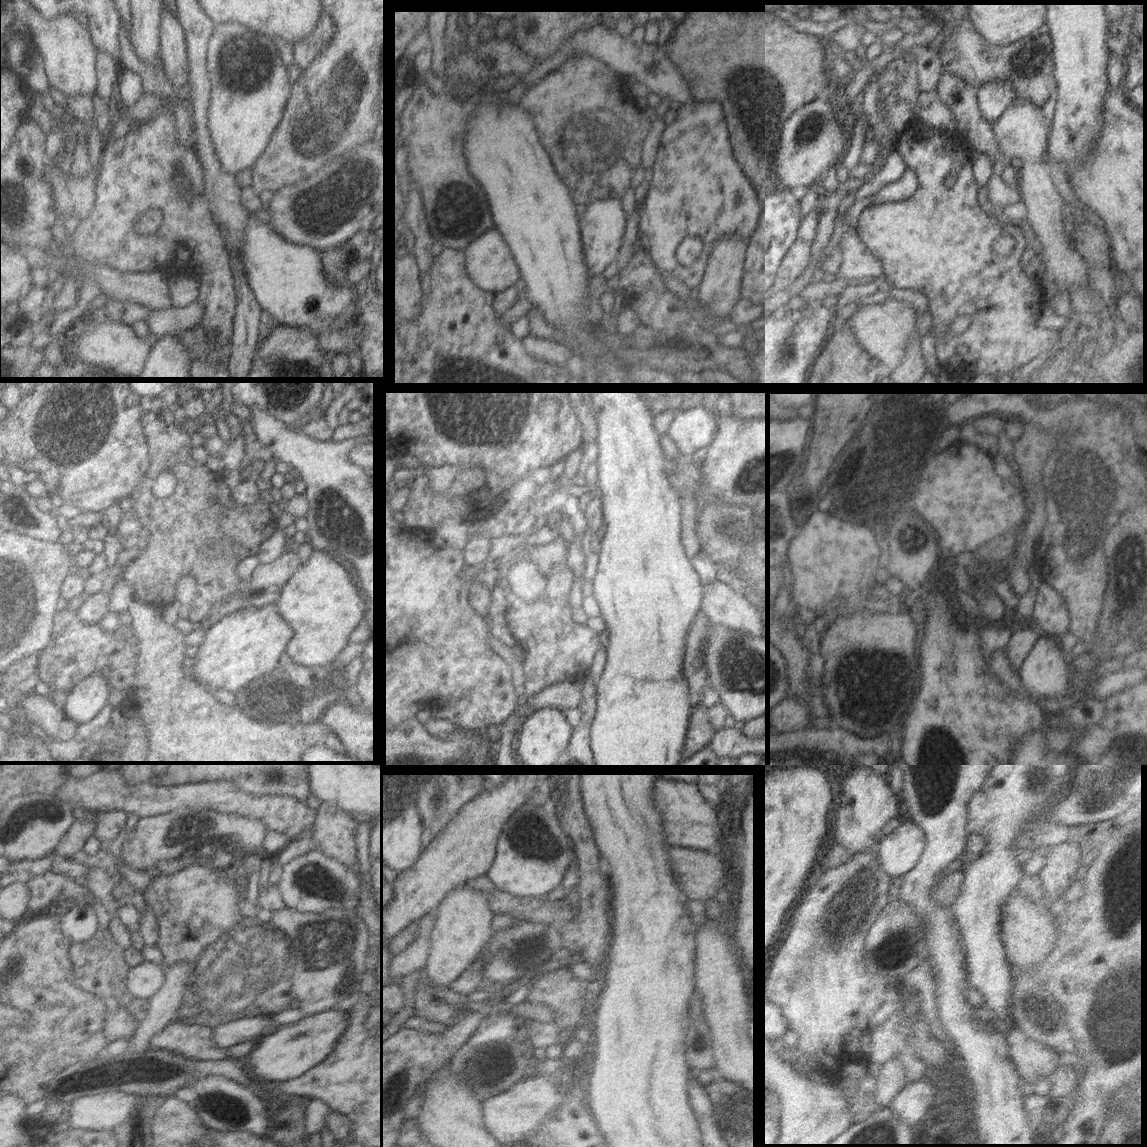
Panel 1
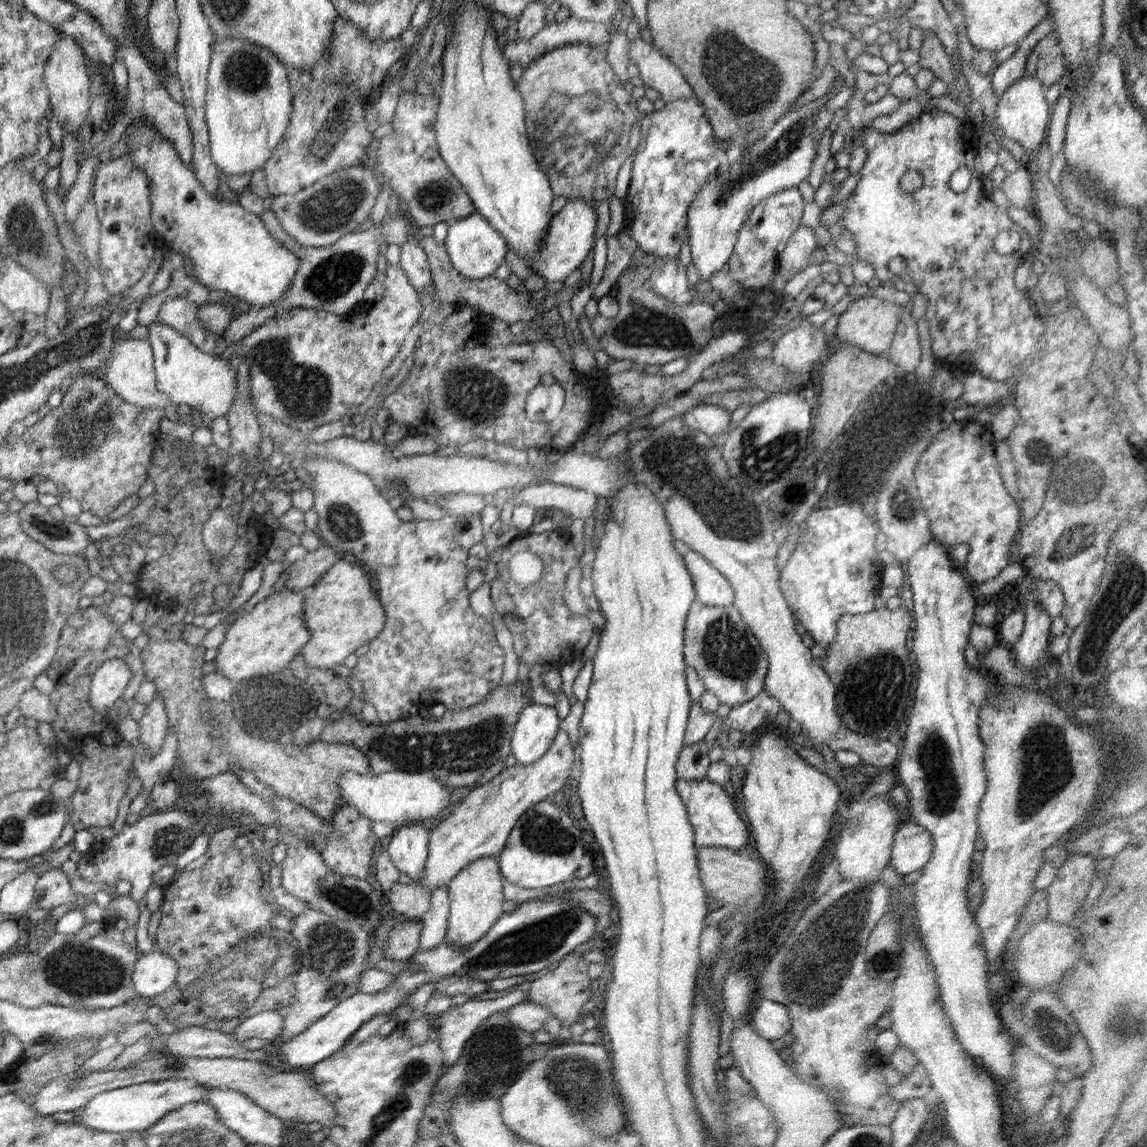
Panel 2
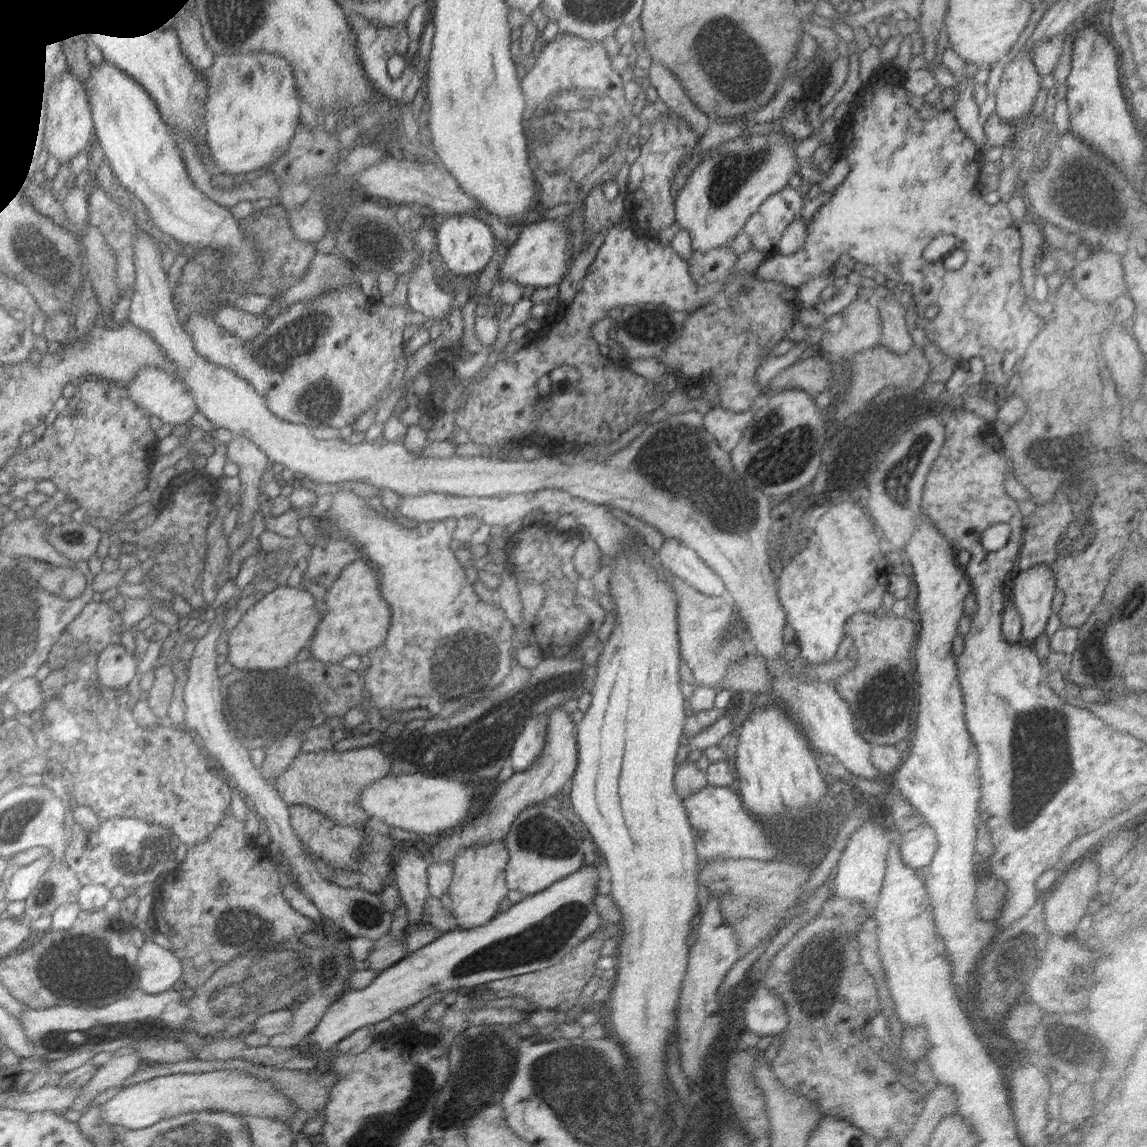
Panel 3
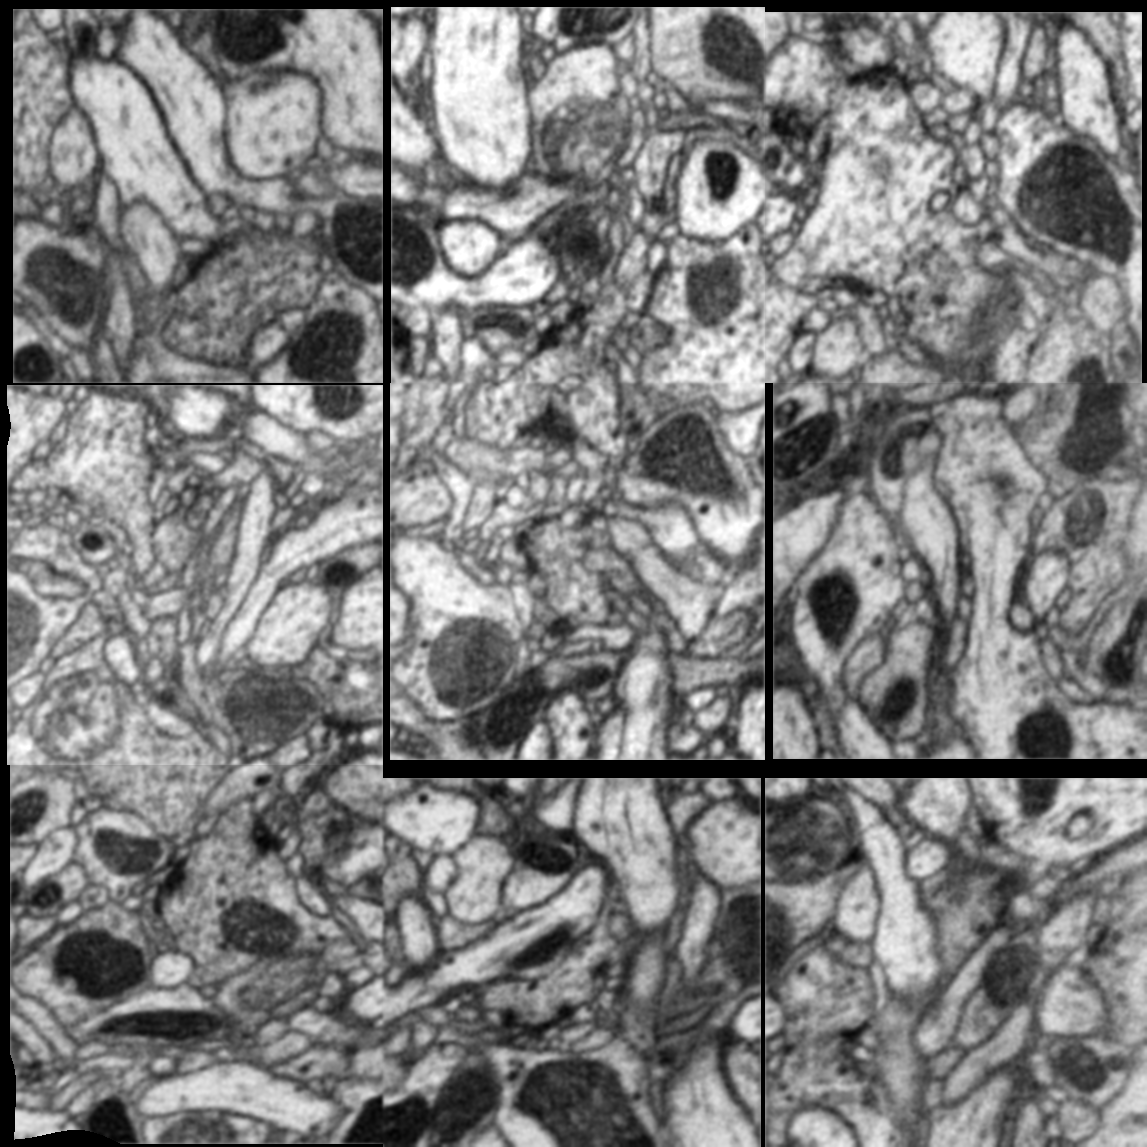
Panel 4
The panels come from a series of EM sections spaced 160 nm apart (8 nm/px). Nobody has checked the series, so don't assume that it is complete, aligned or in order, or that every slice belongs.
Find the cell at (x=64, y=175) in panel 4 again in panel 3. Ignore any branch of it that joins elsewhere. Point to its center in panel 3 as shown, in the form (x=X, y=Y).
(x=70, y=120)

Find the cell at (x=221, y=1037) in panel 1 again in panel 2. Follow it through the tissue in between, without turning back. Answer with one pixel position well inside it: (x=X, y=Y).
(x=269, y=1025)

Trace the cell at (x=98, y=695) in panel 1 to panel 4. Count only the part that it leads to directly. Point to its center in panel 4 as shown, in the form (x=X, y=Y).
(x=119, y=650)

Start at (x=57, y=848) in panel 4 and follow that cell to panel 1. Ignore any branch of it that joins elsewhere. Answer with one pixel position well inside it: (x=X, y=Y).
(x=12, y=903)

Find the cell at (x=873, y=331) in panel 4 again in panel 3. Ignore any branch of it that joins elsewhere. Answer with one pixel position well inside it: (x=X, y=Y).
(x=895, y=335)

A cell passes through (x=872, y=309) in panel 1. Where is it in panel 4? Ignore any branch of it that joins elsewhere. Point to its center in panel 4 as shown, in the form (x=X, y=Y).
(x=838, y=347)

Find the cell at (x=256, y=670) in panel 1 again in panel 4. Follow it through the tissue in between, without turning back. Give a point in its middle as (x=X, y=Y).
(x=290, y=630)

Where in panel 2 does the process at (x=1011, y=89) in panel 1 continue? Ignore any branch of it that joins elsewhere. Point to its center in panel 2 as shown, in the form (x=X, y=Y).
(x=1009, y=72)

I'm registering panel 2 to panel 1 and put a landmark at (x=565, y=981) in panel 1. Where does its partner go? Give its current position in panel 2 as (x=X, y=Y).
(x=577, y=971)

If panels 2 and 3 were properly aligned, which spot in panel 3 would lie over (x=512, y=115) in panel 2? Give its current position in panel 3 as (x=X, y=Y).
(x=512, y=115)

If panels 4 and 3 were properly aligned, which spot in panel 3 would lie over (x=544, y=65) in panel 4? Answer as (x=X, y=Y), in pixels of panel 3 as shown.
(x=536, y=58)

